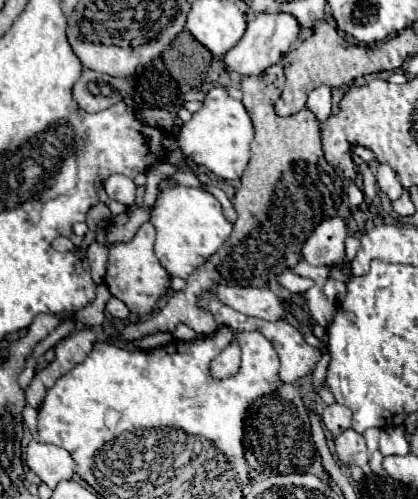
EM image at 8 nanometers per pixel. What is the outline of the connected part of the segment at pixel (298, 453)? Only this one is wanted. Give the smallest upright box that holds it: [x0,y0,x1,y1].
[245,385,327,481]

